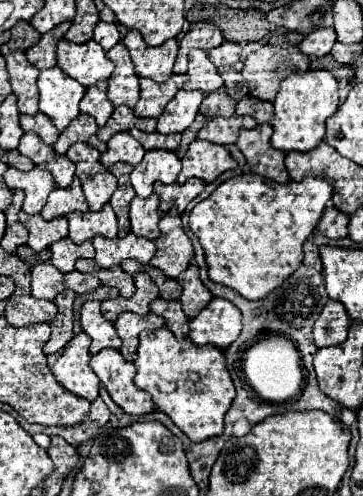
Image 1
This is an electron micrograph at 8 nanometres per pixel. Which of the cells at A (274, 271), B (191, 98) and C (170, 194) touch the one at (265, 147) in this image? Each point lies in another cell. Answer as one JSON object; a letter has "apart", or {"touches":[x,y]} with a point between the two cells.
{"A":{"touches":[270,178]},"B":"apart","C":"apart"}

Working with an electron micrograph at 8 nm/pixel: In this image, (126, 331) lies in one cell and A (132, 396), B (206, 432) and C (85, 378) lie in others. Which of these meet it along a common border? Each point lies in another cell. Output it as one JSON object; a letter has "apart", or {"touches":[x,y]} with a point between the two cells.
{"A":{"touches":[124,358]},"B":{"touches":[138,338]},"C":"apart"}

